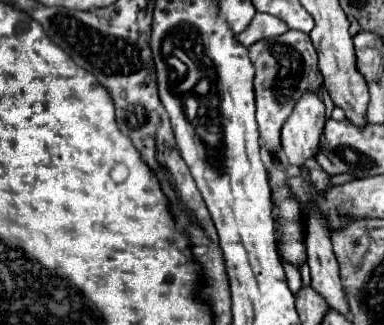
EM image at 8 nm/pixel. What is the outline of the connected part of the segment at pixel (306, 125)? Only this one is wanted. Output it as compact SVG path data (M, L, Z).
M305 92L303 98L295 104L293 114L289 116L289 120L285 122L285 126L281 130L281 154L289 160L289 164L303 168L309 158L315 158L323 128L325 128L325 106L317 94Z

